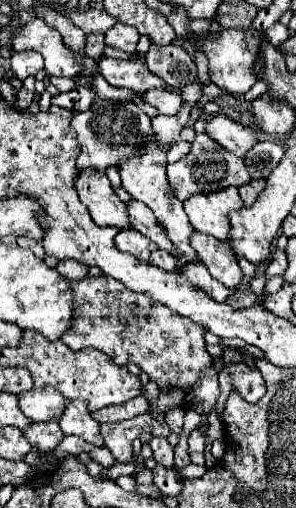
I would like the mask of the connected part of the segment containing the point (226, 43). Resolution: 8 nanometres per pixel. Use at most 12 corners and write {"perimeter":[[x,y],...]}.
{"perimeter":[[224,30],[196,44],[210,80],[230,94],[256,84],[258,38]]}

